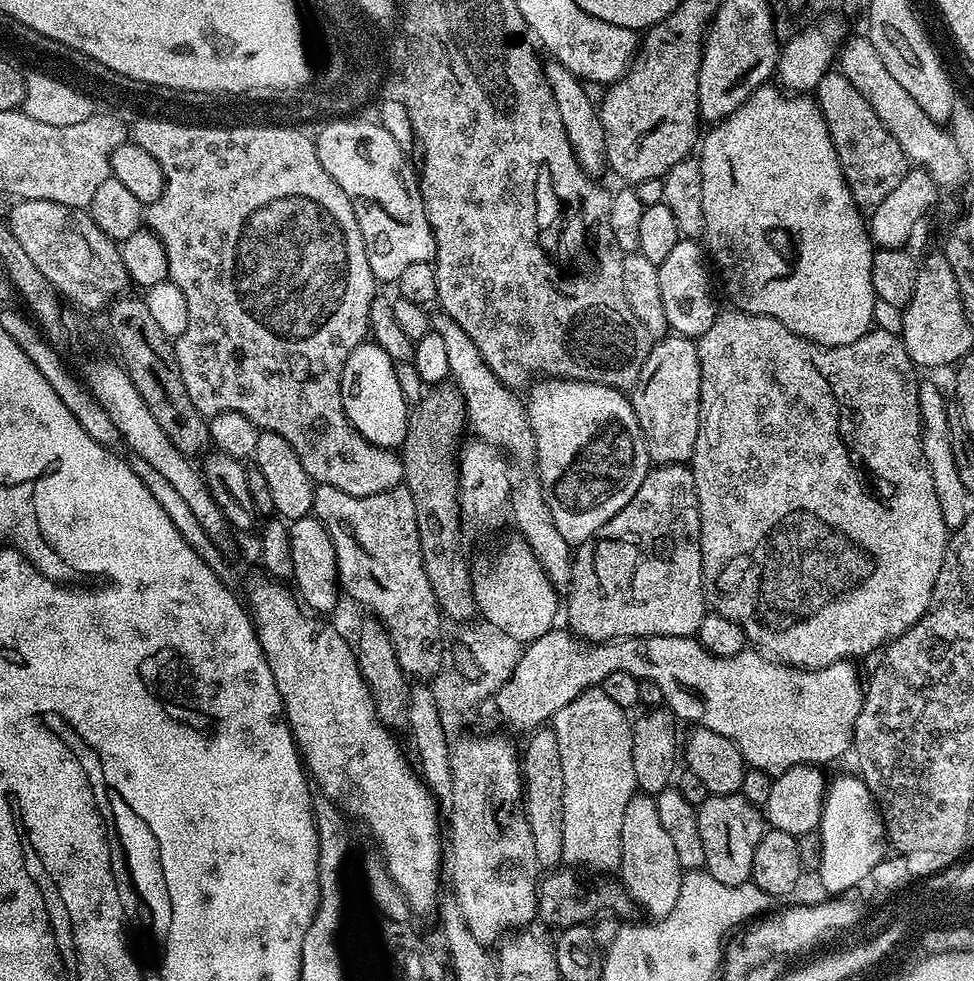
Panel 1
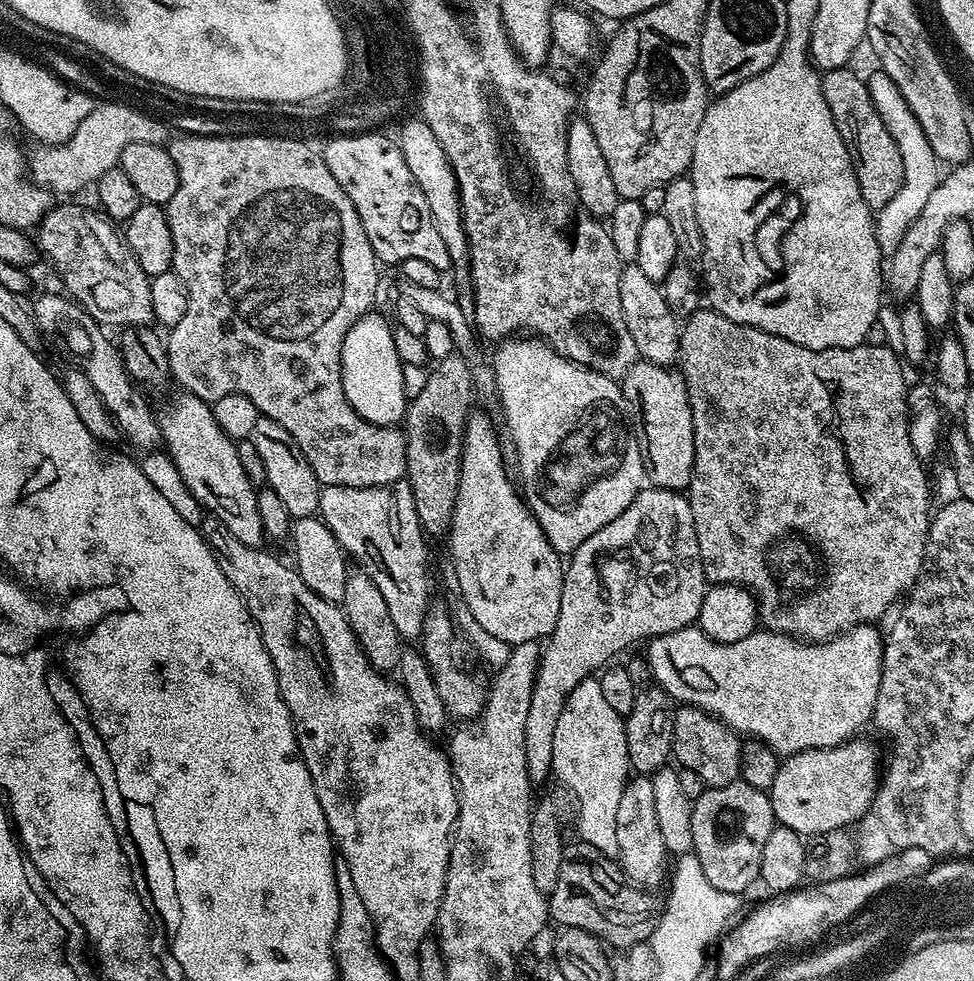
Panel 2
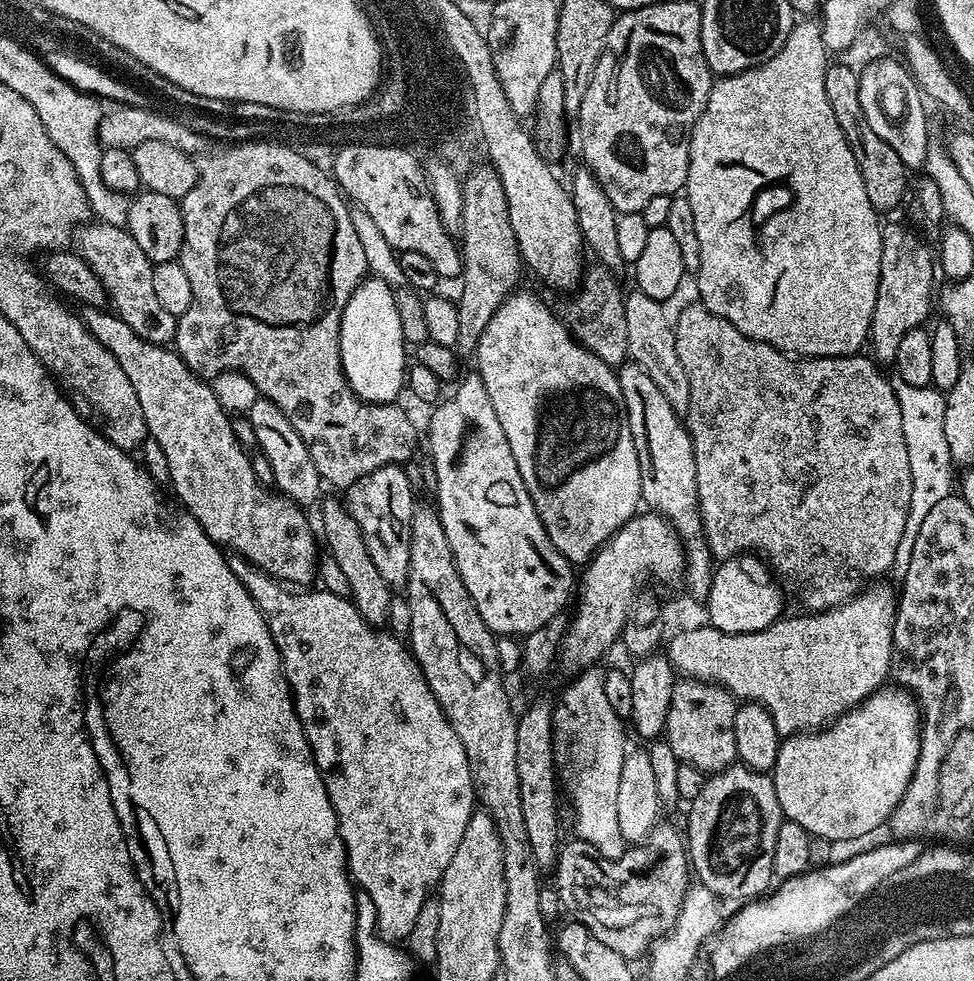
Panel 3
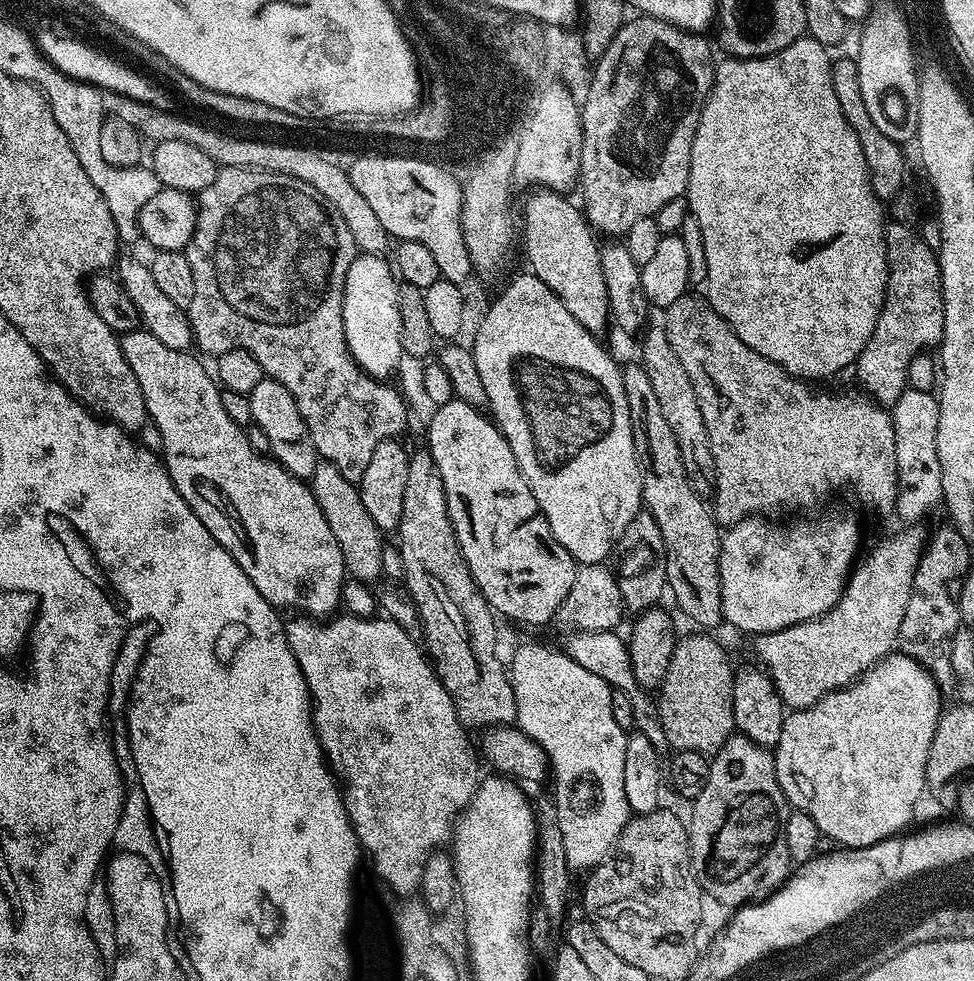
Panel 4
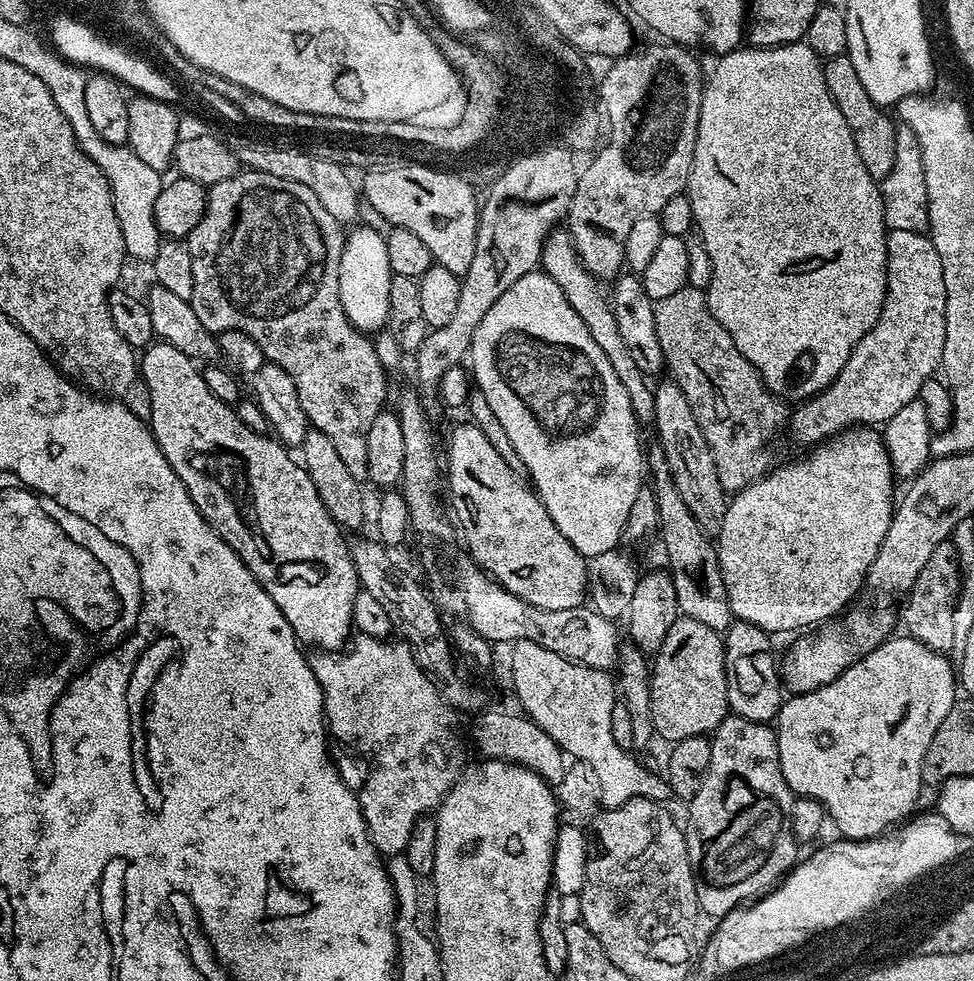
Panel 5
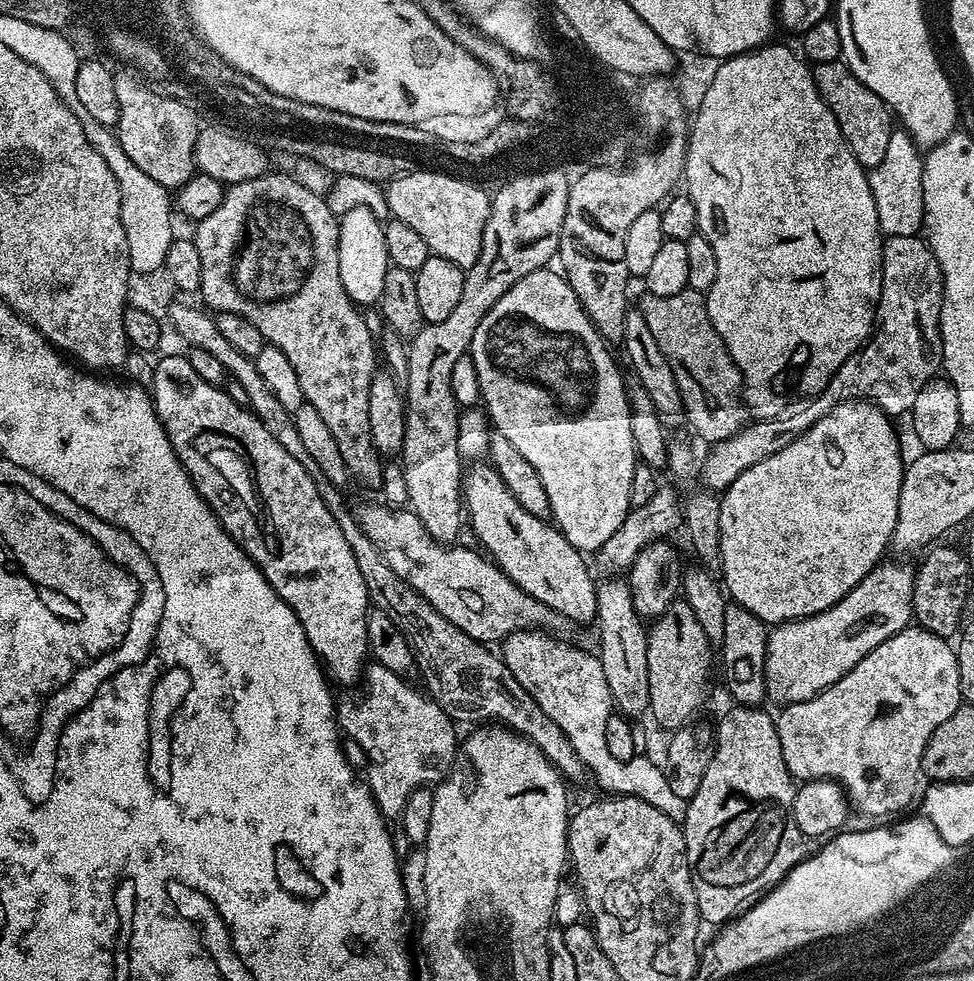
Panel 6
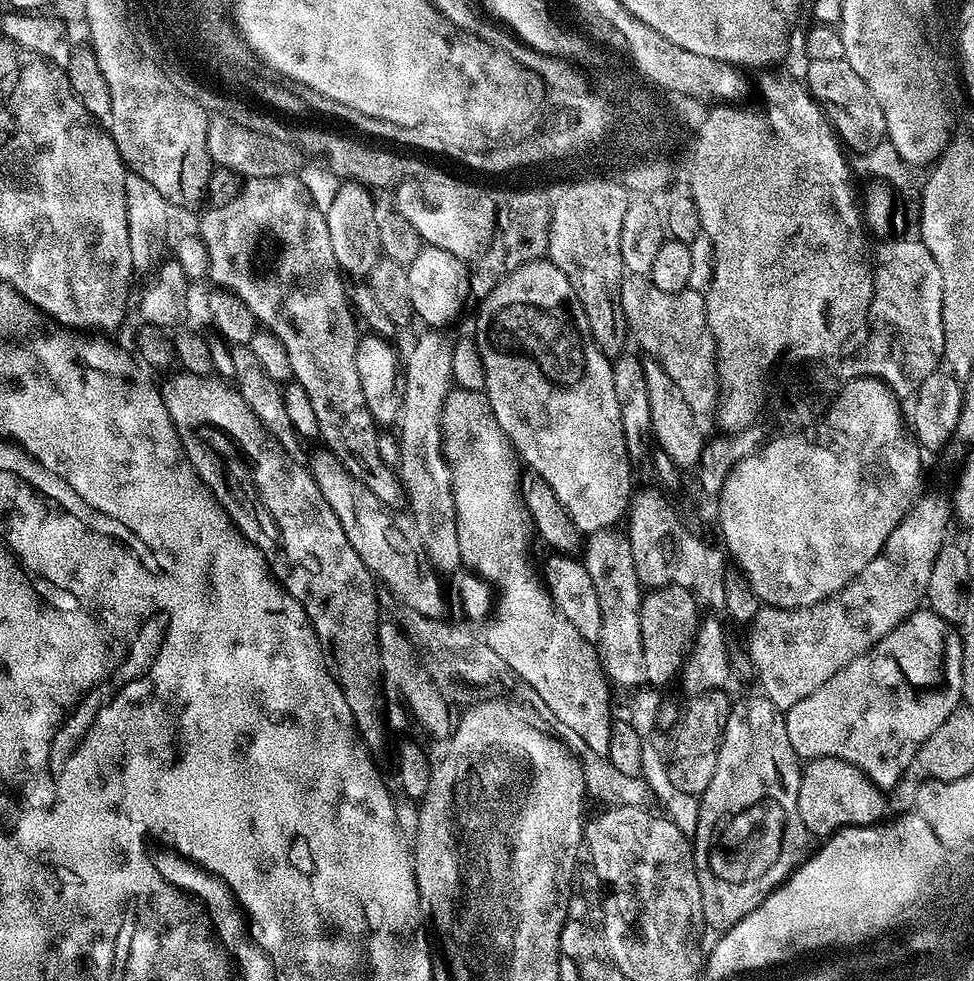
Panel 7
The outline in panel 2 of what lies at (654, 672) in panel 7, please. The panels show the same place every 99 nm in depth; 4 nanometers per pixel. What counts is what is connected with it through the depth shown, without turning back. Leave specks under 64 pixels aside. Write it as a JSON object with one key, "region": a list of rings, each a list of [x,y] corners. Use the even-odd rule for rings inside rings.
{"region":[[[691,706],[677,707],[674,718],[672,755],[683,770],[694,770],[702,778],[705,788],[717,788],[741,779],[740,750],[742,740],[738,733],[728,728],[723,720]]]}

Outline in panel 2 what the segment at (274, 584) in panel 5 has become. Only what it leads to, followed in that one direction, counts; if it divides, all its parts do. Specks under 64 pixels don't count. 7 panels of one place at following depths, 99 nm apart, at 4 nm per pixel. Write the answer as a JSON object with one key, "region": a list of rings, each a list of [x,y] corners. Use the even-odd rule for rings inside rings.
{"region":[[[180,390],[177,393],[177,396],[169,404],[158,408],[160,438],[167,455],[171,456],[174,466],[178,466],[178,470],[182,474],[182,482],[207,515],[216,516],[218,522],[222,522],[222,526],[226,526],[226,530],[230,530],[230,534],[234,534],[234,538],[238,538],[238,542],[259,545],[265,539],[265,535],[256,501],[257,489],[252,486],[250,479],[246,478],[246,473],[242,470],[236,449],[237,441],[232,440],[224,433],[222,426],[218,426],[212,413],[212,405],[189,392]]]}

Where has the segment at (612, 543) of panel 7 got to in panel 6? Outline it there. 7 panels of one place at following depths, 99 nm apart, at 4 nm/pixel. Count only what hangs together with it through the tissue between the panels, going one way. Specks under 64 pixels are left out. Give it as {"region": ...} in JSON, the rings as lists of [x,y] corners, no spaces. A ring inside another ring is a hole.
{"region":[[[604,578],[596,585],[596,620],[600,624],[602,674],[610,686],[615,707],[629,718],[639,718],[648,712],[650,702],[650,674],[646,664],[648,634],[645,621],[634,610],[627,579]]]}

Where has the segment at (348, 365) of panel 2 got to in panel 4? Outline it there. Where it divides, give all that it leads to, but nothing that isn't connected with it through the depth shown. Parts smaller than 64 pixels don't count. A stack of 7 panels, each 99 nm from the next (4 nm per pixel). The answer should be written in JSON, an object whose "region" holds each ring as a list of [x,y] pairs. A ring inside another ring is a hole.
{"region":[[[357,254],[354,262],[346,270],[344,297],[342,298],[342,322],[348,343],[348,353],[356,360],[356,365],[375,380],[387,381],[397,371],[399,360],[404,354],[400,341],[400,315],[398,314],[398,277],[389,261],[383,255],[369,256]]]}

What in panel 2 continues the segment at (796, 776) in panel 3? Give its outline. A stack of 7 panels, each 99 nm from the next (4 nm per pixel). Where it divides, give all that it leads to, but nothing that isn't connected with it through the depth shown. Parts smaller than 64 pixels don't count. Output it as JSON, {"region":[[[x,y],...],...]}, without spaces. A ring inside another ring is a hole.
{"region":[[[853,738],[833,748],[802,750],[779,761],[779,768],[770,791],[772,809],[779,827],[789,828],[807,838],[847,829],[855,820],[860,822],[868,816],[876,798],[878,781],[882,776],[882,764],[881,761],[876,761],[875,746],[868,740],[860,739]]]}

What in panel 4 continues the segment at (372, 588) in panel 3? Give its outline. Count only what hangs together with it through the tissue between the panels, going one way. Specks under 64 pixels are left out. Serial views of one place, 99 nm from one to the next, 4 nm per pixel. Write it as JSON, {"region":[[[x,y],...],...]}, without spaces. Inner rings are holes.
{"region":[[[327,462],[317,463],[310,487],[318,502],[318,510],[322,510],[326,523],[330,525],[330,534],[334,534],[338,542],[338,550],[342,550],[345,573],[351,579],[360,580],[367,585],[371,585],[372,580],[380,580],[383,570],[383,548],[386,544],[380,528],[370,518],[370,514],[366,514],[366,506],[362,506],[359,487],[342,478],[342,472]]]}

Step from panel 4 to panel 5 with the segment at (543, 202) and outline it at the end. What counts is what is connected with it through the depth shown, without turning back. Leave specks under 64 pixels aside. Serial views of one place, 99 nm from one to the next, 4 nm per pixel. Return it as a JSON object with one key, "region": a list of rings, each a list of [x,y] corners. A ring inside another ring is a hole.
{"region":[[[556,230],[548,236],[541,256],[541,269],[548,276],[554,278],[554,282],[557,282],[567,301],[570,302],[570,306],[574,307],[574,312],[582,318],[582,322],[585,322],[587,330],[590,331],[591,337],[594,338],[594,342],[597,342],[598,346],[602,348],[606,358],[610,359],[614,374],[622,382],[622,386],[626,389],[627,397],[630,398],[631,409],[634,410],[637,423],[644,426],[647,426],[647,424],[651,425],[655,416],[653,387],[649,384],[644,373],[638,370],[637,362],[631,357],[630,350],[623,344],[611,303],[605,293],[603,296],[599,281],[585,270],[584,264],[581,263],[567,231]]]}

